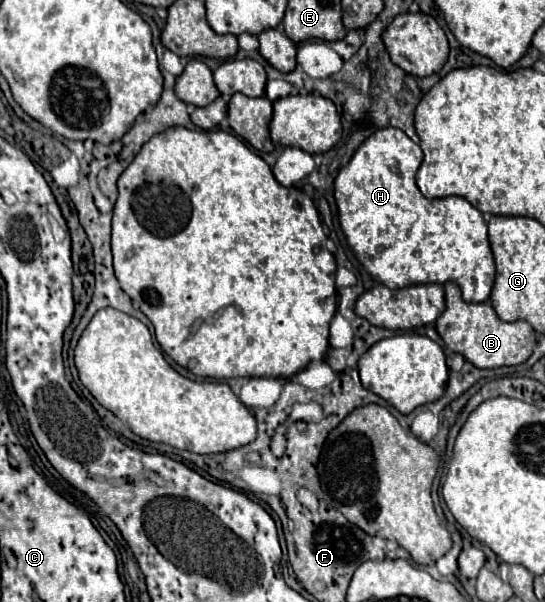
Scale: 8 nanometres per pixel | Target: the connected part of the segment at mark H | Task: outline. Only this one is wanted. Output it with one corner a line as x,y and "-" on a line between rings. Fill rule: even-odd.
383,128
369,136
355,152
351,162
341,168
335,178
335,200
339,208
339,222
363,268
387,288
405,288
413,284
445,284
457,282
465,302
487,302
495,282
495,260
487,238
487,224
483,214
461,196
425,198
417,184
415,174
423,162
421,148
397,128

